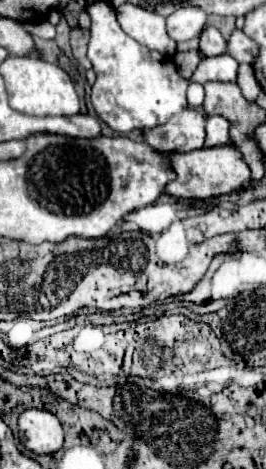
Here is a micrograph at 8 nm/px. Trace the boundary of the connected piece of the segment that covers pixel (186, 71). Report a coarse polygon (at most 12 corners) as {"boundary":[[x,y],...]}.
{"boundary":[[197,50],[177,52],[175,64],[185,80],[199,64]]}

